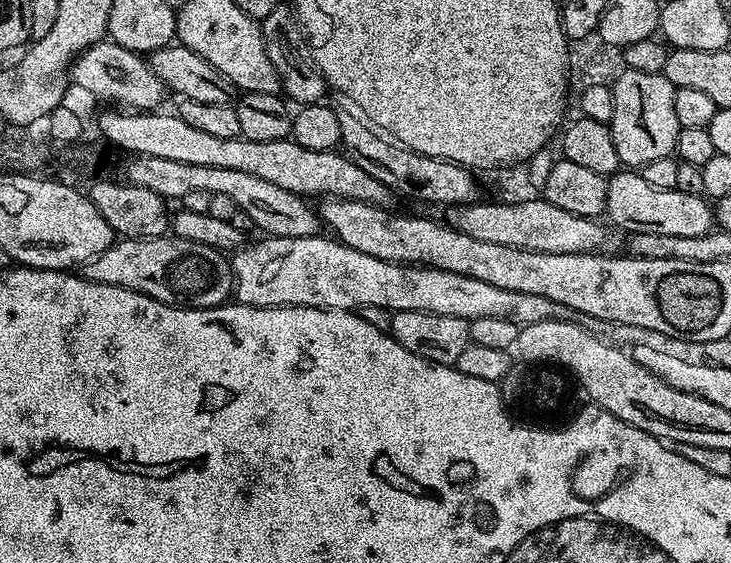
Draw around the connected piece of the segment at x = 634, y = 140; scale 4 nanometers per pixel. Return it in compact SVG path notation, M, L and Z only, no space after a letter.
M633 68L621 72L611 85L614 114L610 127L621 165L639 170L654 158L666 158L675 153L681 130L678 117L674 115L676 89L661 73L646 74Z

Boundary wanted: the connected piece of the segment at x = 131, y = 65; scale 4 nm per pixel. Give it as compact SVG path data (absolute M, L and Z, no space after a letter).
M103 40L85 48L72 62L70 76L73 83L82 89L137 111L157 109L163 96L166 96L164 84L154 74L151 65L139 53L128 51L111 40Z

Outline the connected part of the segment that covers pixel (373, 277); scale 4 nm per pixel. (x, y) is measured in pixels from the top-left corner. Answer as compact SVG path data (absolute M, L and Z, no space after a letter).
M328 234L310 238L265 235L260 239L264 240L237 247L230 256L235 299L255 308L329 308L335 312L388 308L389 313L418 310L450 314L452 318L469 322L478 318L506 318L521 326L547 320L571 320L574 316L570 306L550 302L545 296L502 290L490 286L490 282L478 282L478 278L441 268L391 264L362 254Z

